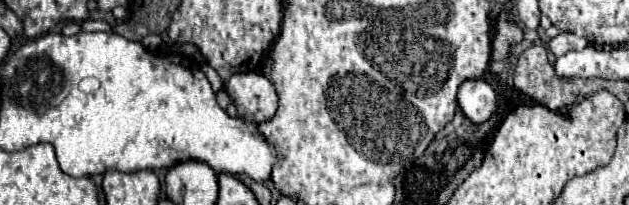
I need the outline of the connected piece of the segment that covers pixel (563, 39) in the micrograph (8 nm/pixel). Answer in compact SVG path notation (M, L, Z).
M561 33L557 37L553 37L549 41L549 47L551 51L555 53L555 57L561 57L565 55L567 51L579 51L579 49L585 49L589 45L589 41L585 37L577 37L573 33Z

